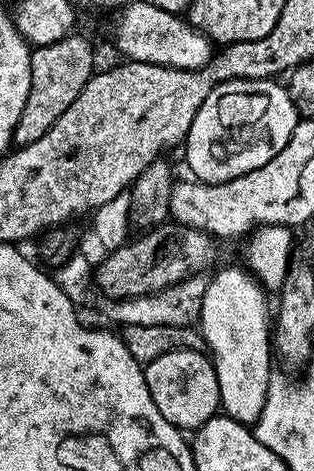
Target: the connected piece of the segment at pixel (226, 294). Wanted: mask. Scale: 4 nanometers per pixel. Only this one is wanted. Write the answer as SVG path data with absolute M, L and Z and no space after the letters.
M245 268L220 270L209 278L198 322L207 348L214 355L216 373L208 366L206 356L194 350L174 349L143 366L150 399L154 399L158 411L171 425L181 431L195 431L217 416L216 375L225 416L255 424L265 407L272 374L272 329L266 296L264 287Z

